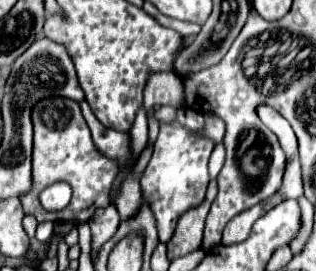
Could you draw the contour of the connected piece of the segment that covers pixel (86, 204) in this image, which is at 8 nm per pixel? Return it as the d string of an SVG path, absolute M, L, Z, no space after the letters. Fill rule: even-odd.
M46 97L40 99L32 111L34 125L34 155L32 155L32 177L34 189L22 197L24 213L34 215L38 223L42 221L68 221L76 219L80 223L88 221L96 209L108 207L110 187L118 175L114 161L102 157L90 139L90 129L80 113L80 105L66 97ZM64 181L72 187L72 201L62 211L46 211L38 201L38 193L52 183Z

